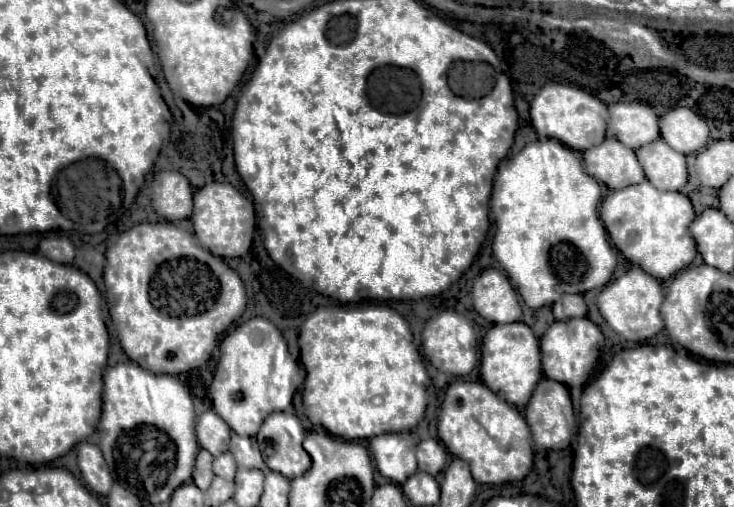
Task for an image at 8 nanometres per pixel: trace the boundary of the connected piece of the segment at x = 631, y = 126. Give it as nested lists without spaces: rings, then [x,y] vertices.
[[[613,103],[609,105],[609,127],[607,135],[615,137],[617,141],[623,141],[629,149],[639,149],[647,143],[653,143],[659,139],[659,125],[657,125],[657,115],[653,109],[645,103]]]

